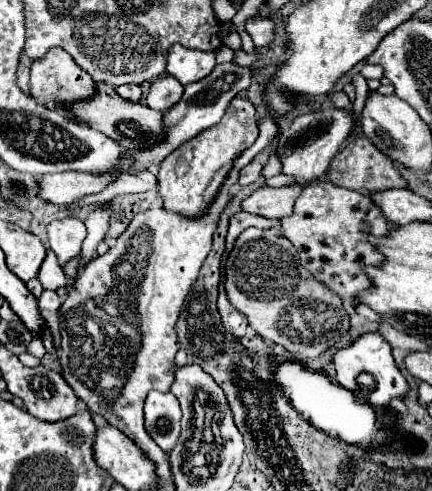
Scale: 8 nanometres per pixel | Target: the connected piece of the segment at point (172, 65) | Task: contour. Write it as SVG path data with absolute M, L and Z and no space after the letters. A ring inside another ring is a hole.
M181 44L171 46L169 58L167 58L167 72L177 78L183 86L191 82L199 82L201 78L209 76L215 62L215 52L201 52L201 50L189 50Z

